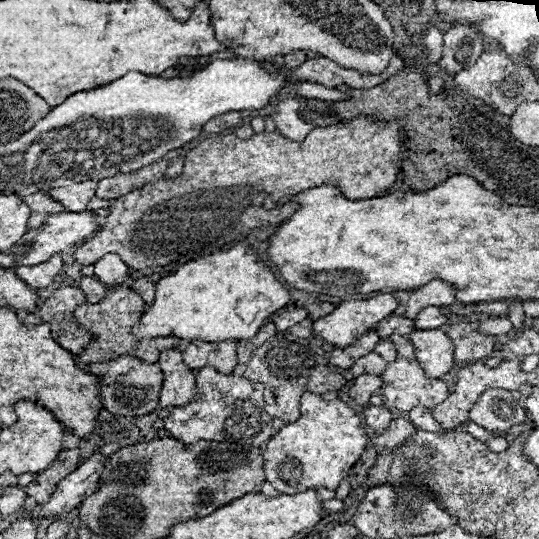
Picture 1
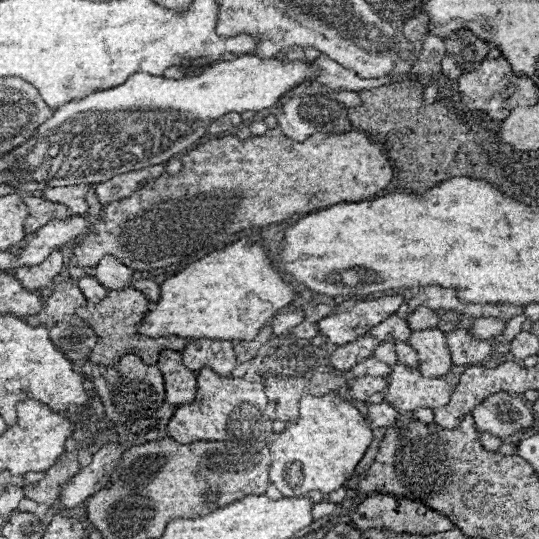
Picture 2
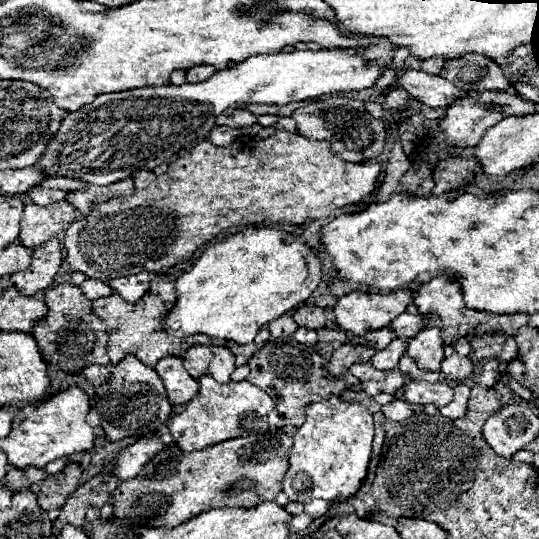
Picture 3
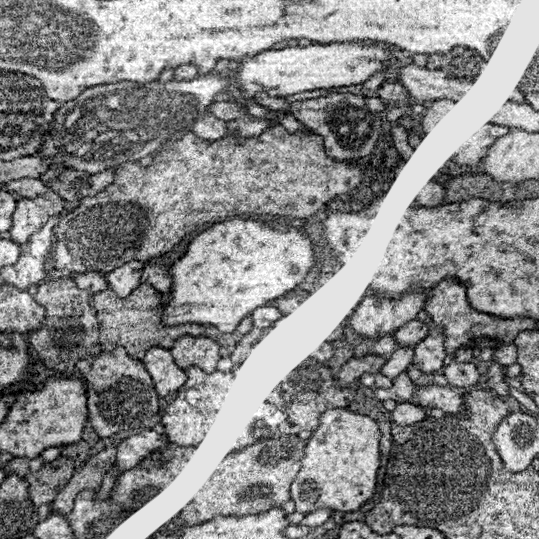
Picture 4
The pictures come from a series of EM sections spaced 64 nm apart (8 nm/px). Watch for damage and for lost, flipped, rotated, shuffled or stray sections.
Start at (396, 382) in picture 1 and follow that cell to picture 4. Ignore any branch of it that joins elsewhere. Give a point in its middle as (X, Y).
(426, 397)

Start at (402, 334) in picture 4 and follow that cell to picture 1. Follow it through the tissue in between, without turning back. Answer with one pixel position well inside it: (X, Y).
(429, 319)

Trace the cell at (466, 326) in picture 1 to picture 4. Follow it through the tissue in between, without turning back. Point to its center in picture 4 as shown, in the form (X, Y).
(465, 375)

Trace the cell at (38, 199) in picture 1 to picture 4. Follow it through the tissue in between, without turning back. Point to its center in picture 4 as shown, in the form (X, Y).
(30, 215)

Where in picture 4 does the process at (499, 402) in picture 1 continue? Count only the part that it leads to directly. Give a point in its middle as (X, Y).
(520, 439)

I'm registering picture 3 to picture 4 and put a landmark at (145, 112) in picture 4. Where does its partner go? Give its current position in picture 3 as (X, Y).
(156, 121)

